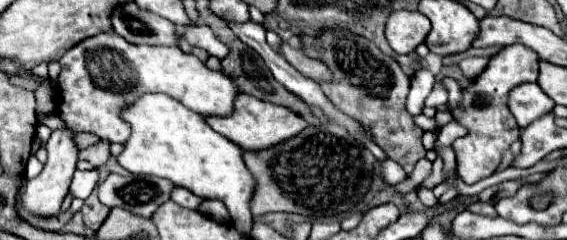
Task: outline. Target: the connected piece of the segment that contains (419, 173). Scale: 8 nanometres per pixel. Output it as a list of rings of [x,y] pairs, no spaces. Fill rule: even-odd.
[[[420,159],[420,161],[416,163],[416,169],[414,169],[402,183],[394,185],[394,191],[400,193],[400,195],[404,195],[404,193],[408,193],[408,191],[414,191],[414,189],[430,175],[430,171],[432,171],[432,163],[430,163],[428,159]]]

